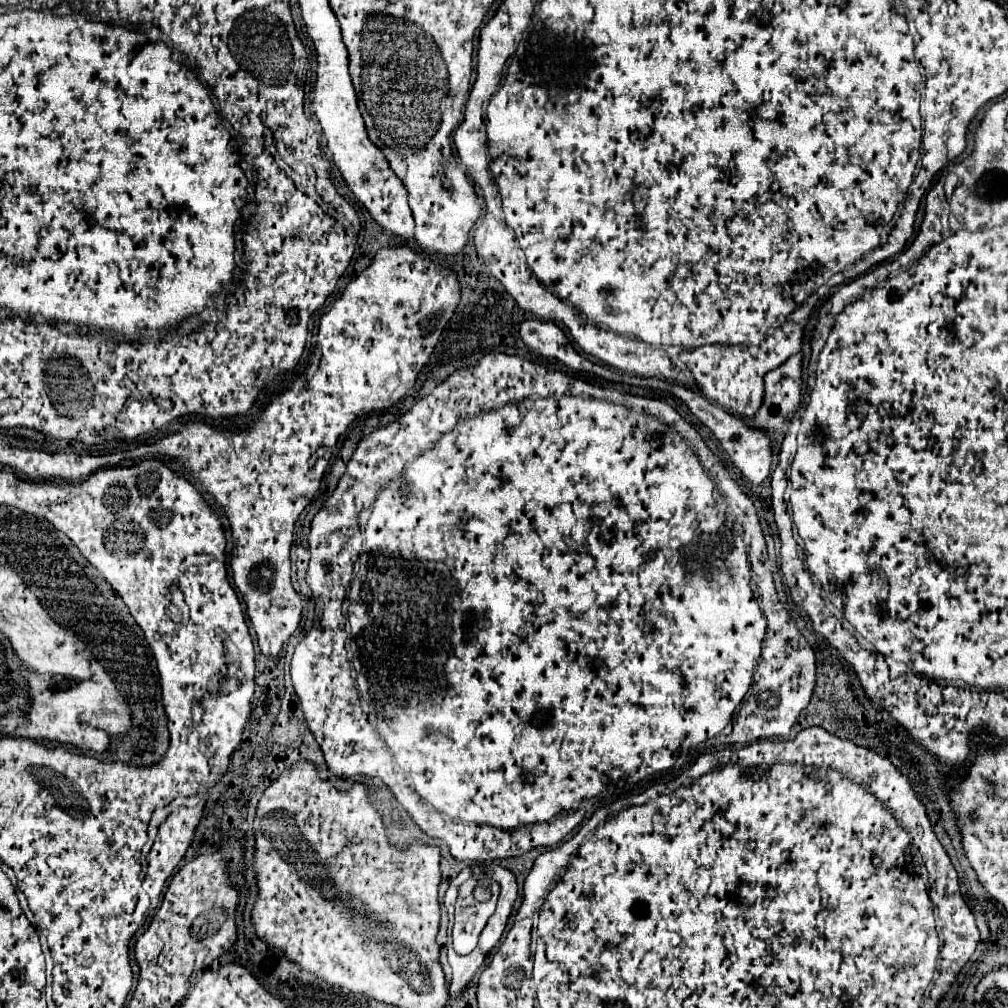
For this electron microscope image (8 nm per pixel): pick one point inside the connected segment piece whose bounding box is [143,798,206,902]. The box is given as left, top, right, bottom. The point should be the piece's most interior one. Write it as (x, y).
(176, 834)

